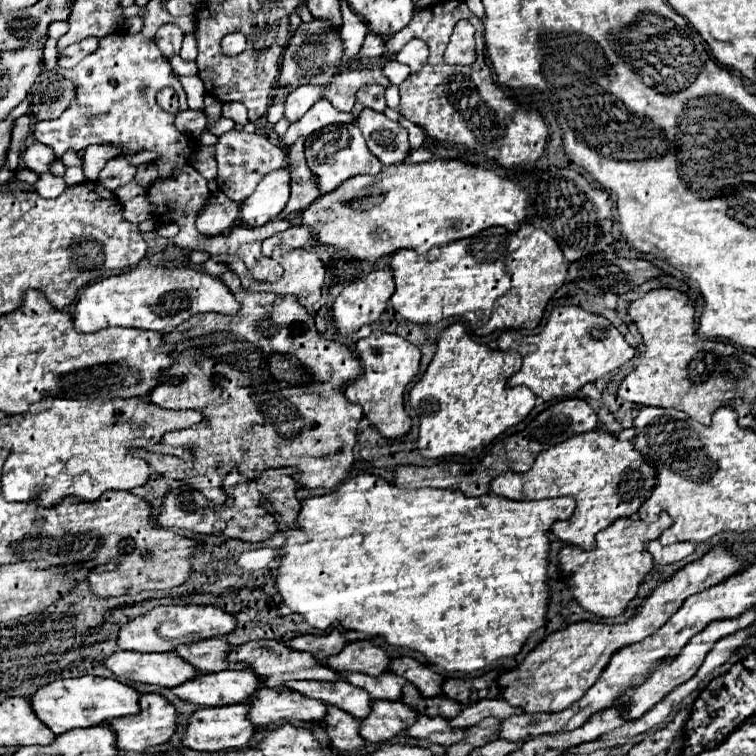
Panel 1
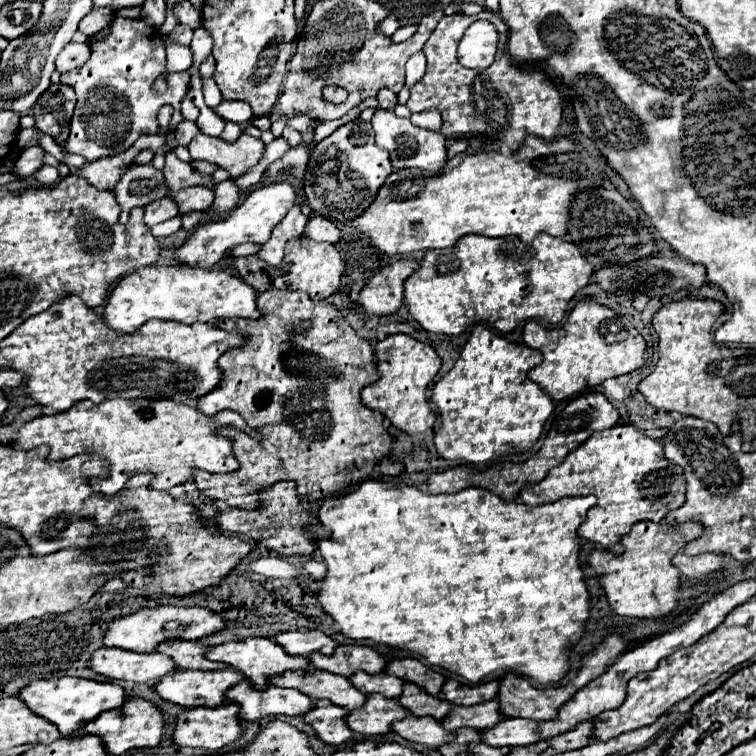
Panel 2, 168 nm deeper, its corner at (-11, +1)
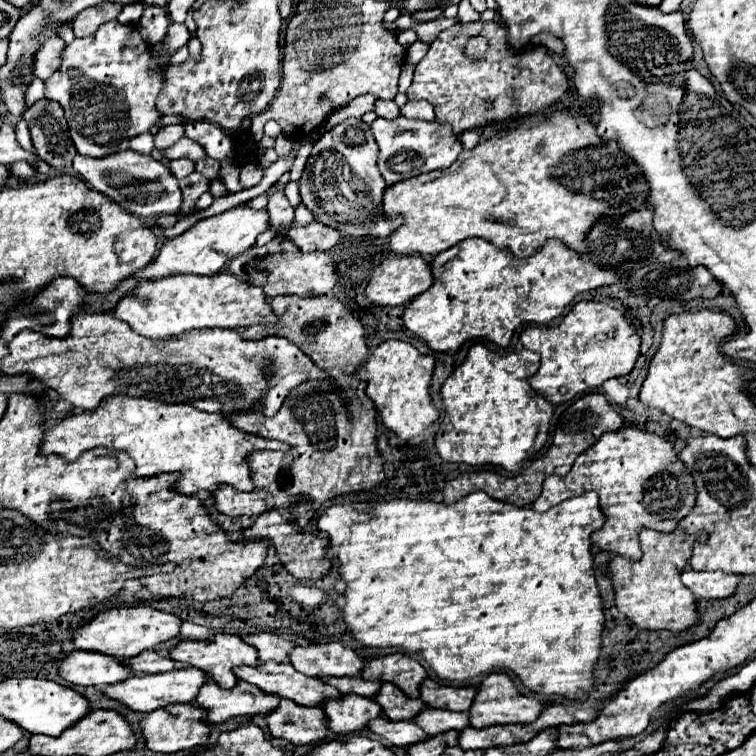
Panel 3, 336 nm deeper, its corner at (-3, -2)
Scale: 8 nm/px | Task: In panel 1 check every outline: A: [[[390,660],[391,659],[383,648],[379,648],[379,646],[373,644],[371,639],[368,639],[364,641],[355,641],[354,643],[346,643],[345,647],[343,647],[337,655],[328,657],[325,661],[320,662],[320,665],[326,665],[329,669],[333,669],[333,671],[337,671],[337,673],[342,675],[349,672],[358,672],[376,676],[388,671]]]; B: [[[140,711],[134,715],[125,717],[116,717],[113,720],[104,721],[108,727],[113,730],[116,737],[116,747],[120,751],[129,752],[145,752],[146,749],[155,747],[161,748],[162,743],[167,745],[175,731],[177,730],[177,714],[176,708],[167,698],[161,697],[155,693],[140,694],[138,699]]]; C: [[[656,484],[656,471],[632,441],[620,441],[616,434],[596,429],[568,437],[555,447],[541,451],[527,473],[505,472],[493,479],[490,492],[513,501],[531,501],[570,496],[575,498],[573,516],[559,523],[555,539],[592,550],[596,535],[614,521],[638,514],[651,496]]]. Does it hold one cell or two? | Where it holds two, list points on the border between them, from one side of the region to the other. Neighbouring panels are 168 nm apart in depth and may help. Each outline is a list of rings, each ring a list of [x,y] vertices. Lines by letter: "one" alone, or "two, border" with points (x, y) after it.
A: one
B: one
C: one

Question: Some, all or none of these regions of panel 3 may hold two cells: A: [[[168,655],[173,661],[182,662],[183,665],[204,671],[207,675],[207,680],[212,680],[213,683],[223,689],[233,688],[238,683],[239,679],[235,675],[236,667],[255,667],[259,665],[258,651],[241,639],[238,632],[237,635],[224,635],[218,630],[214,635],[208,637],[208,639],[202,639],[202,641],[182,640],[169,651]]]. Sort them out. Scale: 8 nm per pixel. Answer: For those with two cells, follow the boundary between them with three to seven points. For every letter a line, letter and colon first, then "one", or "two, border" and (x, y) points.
A: one

